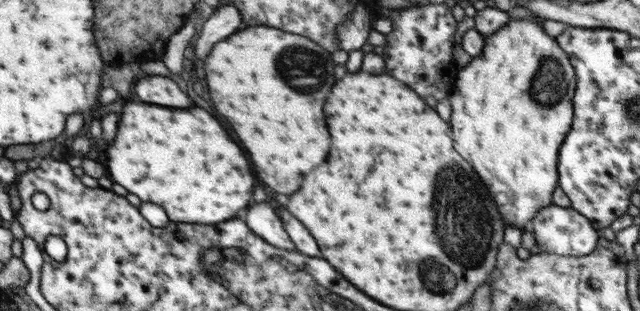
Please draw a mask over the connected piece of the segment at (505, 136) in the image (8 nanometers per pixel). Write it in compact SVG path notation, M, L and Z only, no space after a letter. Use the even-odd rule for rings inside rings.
M509 19L507 25L501 27L501 30L485 36L482 52L477 57L471 57L471 60L458 70L455 81L449 88L446 98L449 100L451 111L449 123L451 123L451 127L455 127L455 147L459 147L459 155L467 155L467 163L475 163L475 171L479 171L479 179L483 179L489 196L492 199L495 197L493 202L497 203L498 214L501 215L502 222L506 225L512 225L521 230L523 225L531 222L540 210L551 204L549 195L558 186L558 173L555 169L557 152L572 122L571 97L573 97L575 84L574 69L572 65L569 65L569 60L562 48L558 46L556 39L545 35L541 25L535 25L533 21Z

